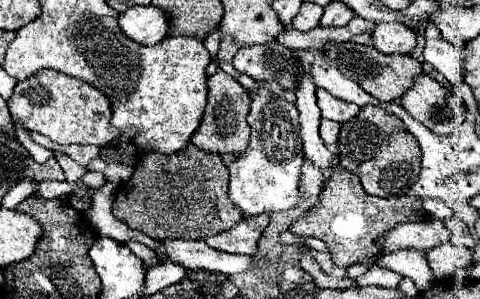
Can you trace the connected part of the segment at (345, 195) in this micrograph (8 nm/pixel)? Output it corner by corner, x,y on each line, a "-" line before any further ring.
336,164
330,168
330,178
322,186
318,196
318,204
312,206
304,216
300,216
294,224
290,224
290,232
302,238
320,238
328,244
330,254
338,266
348,268
360,256
372,256
378,252
376,240
390,228
402,222
422,222
428,218
422,208
422,200
418,196
390,196
378,198
364,192
358,176

